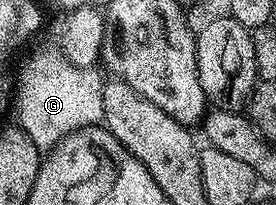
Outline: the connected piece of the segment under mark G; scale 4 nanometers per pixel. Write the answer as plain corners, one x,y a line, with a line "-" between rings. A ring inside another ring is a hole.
60,50
55,52
36,52
24,64
20,72
20,85
16,88
16,116
19,127
42,150
51,150
71,132
80,128
91,128
99,125
104,119
104,86
105,81
91,67
74,65

